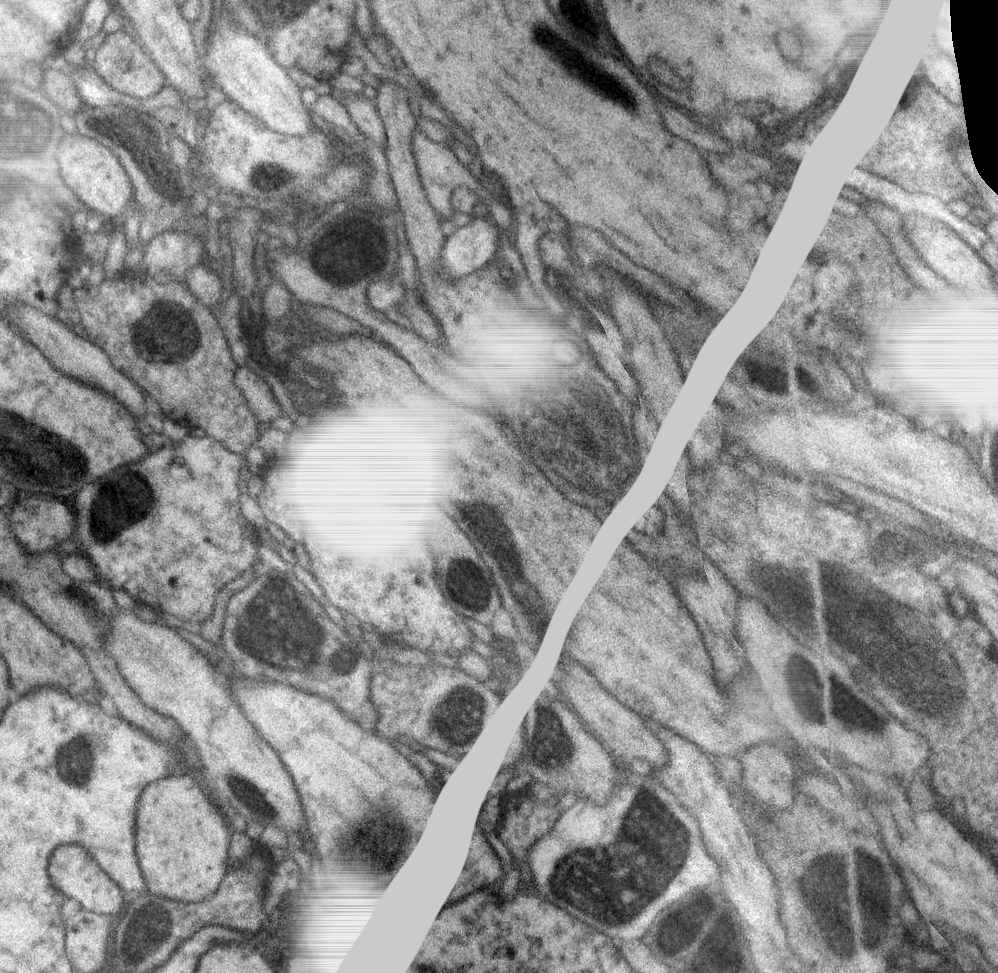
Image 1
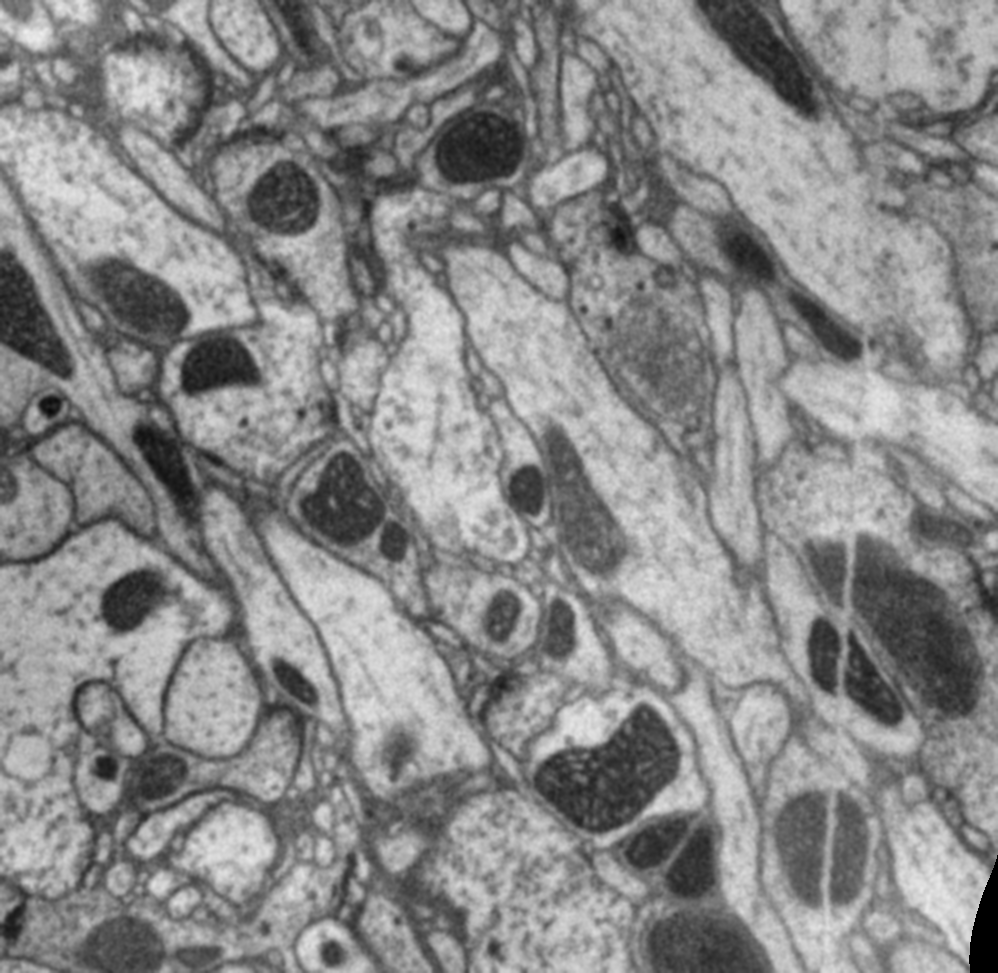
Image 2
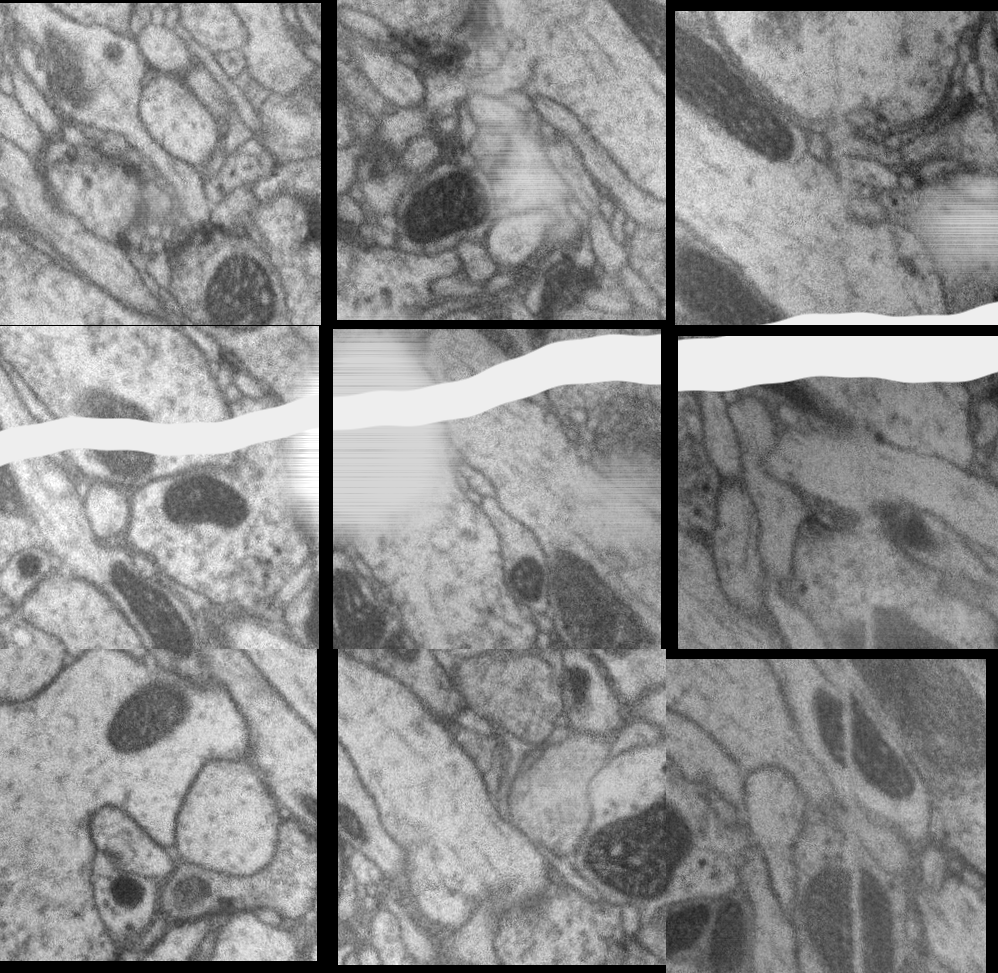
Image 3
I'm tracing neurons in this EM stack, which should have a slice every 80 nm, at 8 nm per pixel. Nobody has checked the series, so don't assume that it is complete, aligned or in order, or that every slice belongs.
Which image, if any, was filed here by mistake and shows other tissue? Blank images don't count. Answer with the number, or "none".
none

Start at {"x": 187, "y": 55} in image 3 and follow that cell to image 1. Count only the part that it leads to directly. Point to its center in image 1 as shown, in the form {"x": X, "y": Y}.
{"x": 59, "y": 87}

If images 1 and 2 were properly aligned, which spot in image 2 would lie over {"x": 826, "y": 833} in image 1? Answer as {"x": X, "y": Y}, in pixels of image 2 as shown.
{"x": 812, "y": 774}

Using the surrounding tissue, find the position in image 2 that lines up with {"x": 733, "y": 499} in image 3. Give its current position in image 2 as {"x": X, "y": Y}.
{"x": 730, "y": 416}

